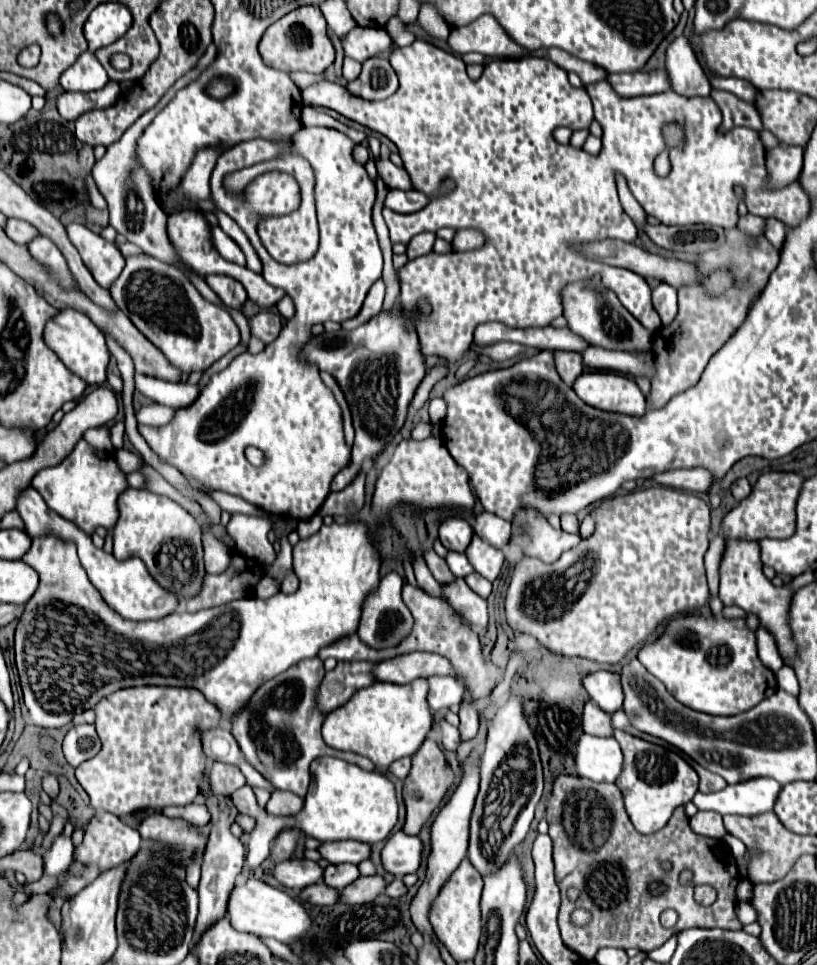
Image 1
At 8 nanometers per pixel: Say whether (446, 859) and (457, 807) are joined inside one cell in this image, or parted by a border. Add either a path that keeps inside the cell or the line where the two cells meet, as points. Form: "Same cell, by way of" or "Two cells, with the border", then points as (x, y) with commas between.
Same cell, by way of (455, 833)

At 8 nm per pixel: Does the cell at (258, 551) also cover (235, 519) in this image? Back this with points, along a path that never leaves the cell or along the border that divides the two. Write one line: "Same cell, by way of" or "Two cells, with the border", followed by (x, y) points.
Same cell, by way of (246, 535)

